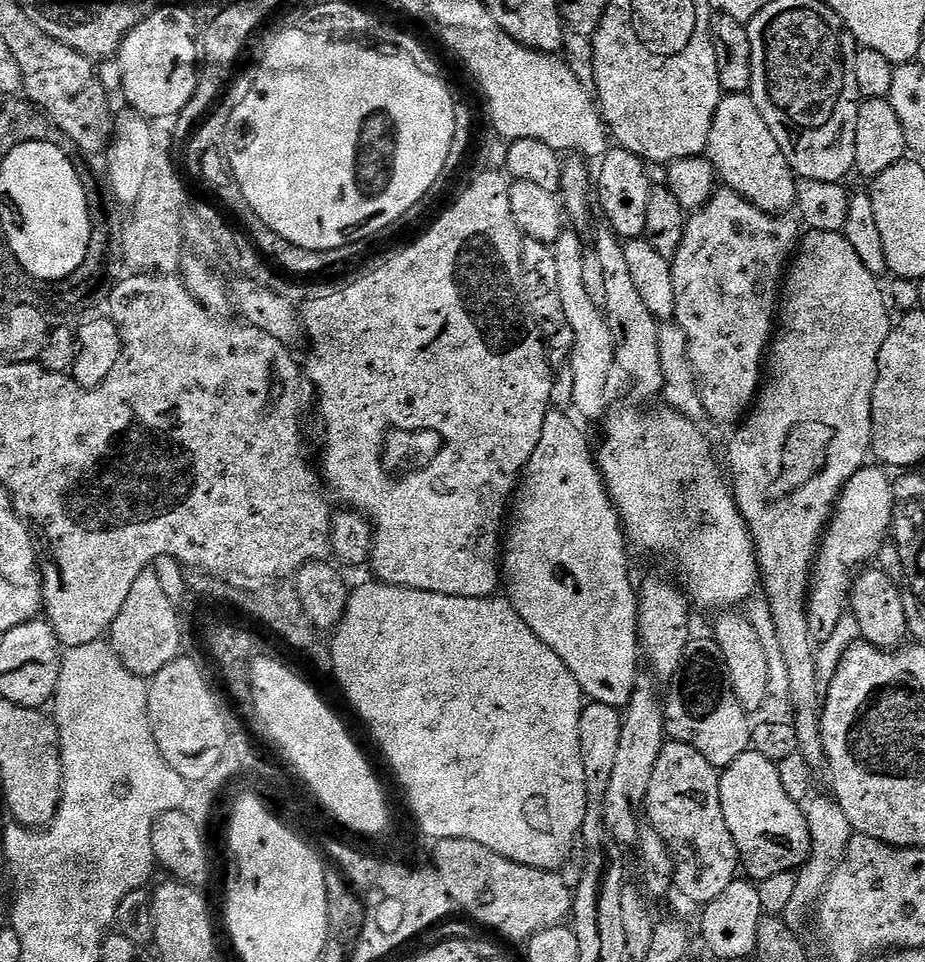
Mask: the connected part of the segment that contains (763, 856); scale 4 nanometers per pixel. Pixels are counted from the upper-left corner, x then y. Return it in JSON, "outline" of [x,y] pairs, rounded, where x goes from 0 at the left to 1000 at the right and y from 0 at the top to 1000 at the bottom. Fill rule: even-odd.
{"outline":[[[812,780],[803,782],[790,796],[778,802],[778,828],[781,846],[785,850],[785,859],[789,859],[803,905],[809,905],[805,907],[814,916],[823,917],[846,906],[859,907],[872,896],[877,888],[877,871],[870,841],[861,836],[854,825],[850,825],[845,809],[841,809],[841,797],[836,791]]]}

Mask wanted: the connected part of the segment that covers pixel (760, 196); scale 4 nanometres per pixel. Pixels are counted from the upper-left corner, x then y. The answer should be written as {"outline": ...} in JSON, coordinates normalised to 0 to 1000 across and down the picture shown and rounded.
{"outline":[[[794,96],[779,103],[776,114],[772,119],[772,131],[768,131],[768,148],[763,164],[772,173],[782,194],[797,200],[806,210],[819,214],[819,218],[848,222],[859,213],[863,184],[852,170],[850,160],[845,160],[845,152],[841,152],[837,139],[832,139],[832,131],[828,131],[828,123],[824,123],[824,119],[817,107],[814,106],[812,99]]]}

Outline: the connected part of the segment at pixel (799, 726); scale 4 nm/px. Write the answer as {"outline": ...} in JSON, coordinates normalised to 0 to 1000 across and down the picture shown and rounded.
{"outline":[[[875,240],[864,251],[841,313],[841,340],[832,359],[828,398],[823,402],[811,431],[799,442],[796,454],[787,462],[787,482],[791,485],[789,503],[796,525],[817,565],[824,615],[830,619],[828,627],[841,655],[845,684],[850,684],[850,701],[854,701],[854,733],[861,739],[854,748],[863,763],[864,782],[879,800],[894,799],[895,789],[886,758],[889,707],[886,711],[882,704],[882,678],[878,675],[880,658],[874,647],[876,600],[884,567],[899,540],[908,510],[924,491],[935,485],[937,478],[934,477],[941,474],[943,411],[949,393],[949,368],[954,356],[958,356],[966,340],[965,330],[960,330],[962,316],[951,294],[941,281],[936,281],[911,241]]]}

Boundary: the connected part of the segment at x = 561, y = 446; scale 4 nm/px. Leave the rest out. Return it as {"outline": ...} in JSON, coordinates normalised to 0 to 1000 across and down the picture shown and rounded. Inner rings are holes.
{"outline":[[[603,424],[596,425],[592,428],[590,439],[587,440],[586,453],[582,457],[582,463],[578,464],[577,470],[573,474],[573,480],[563,491],[563,497],[555,512],[549,541],[541,584],[544,598],[548,600],[547,611],[549,607],[549,616],[547,616],[547,622],[550,628],[561,638],[561,641],[573,651],[573,655],[577,655],[577,659],[581,659],[582,663],[590,667],[608,684],[608,688],[621,701],[622,707],[635,727],[640,730],[659,733],[669,738],[678,735],[680,726],[684,721],[684,715],[688,712],[688,706],[692,702],[692,695],[690,695],[690,688],[692,689],[691,657],[689,655],[691,619],[689,610],[684,609],[681,601],[681,590],[677,576],[679,561],[674,545],[670,542],[669,532],[657,516],[653,495],[645,482],[642,466],[639,466],[632,449],[625,443],[624,439],[612,429],[603,427]]]}

